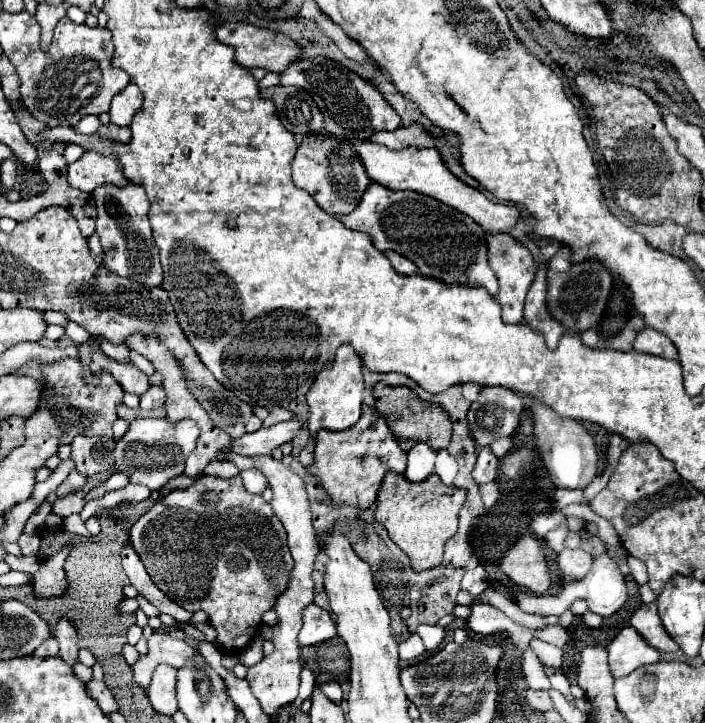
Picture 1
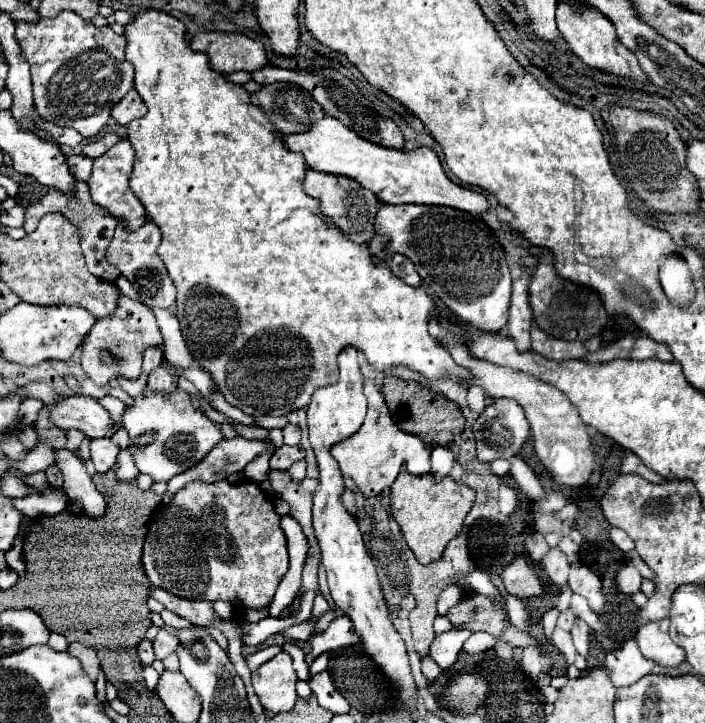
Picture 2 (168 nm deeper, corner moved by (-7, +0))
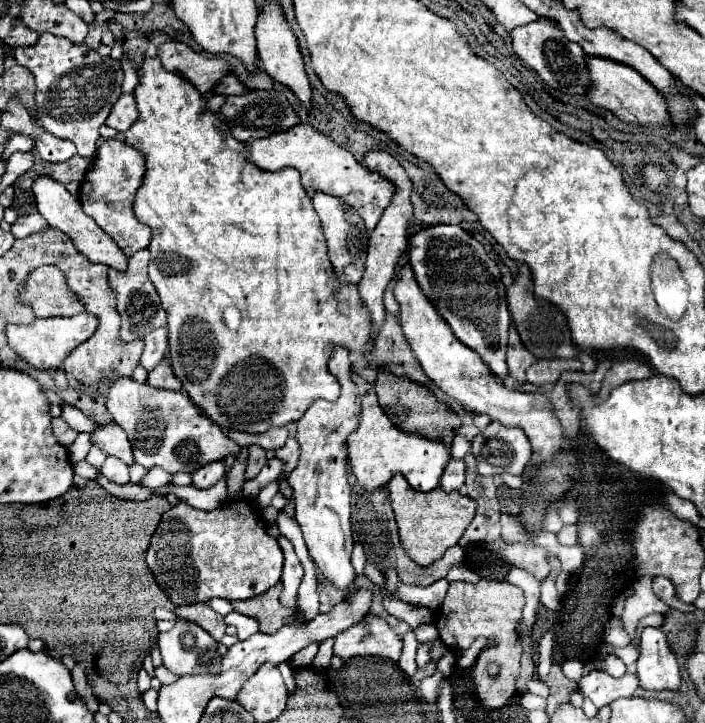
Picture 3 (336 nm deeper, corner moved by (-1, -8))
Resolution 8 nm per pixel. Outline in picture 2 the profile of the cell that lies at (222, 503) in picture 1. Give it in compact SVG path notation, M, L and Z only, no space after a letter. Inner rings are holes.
M225 480L221 482L215 482L215 484L187 484L185 488L181 488L173 500L155 516L155 520L151 522L149 526L149 532L147 532L147 538L145 538L145 546L143 546L143 568L147 570L147 576L151 580L153 586L157 588L163 588L179 598L189 598L189 600L209 600L209 602L215 602L215 600L225 600L225 602L231 602L237 606L241 604L243 608L267 608L269 602L273 600L273 594L281 582L281 578L285 576L287 568L289 568L289 554L287 554L287 540L285 540L285 534L279 526L279 516L275 512L275 506L273 506L273 500L259 488L259 484L255 482L241 482L241 484L229 484Z

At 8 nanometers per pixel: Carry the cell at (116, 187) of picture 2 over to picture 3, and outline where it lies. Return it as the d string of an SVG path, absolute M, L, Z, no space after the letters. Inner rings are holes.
M117 138L103 140L101 146L97 148L95 162L85 174L81 182L81 190L79 190L83 212L91 216L117 242L117 246L127 256L135 254L141 248L147 248L151 240L151 228L137 222L137 218L133 216L133 208L131 208L133 196L141 184L143 172L145 172L145 156L139 150L129 148L125 142Z

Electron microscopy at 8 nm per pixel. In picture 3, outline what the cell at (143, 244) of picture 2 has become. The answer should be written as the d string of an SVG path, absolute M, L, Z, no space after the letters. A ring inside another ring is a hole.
M141 250L129 258L127 272L117 272L115 268L109 268L109 284L117 292L117 310L123 318L121 322L121 338L125 342L131 342L135 338L143 338L153 328L167 324L167 312L161 308L161 300L157 296L157 290L153 282L147 278L147 264L149 264L149 250Z

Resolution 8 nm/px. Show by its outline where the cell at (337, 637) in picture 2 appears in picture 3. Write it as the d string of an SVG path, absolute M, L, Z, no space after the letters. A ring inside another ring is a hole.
M367 616L363 622L335 636L333 652L341 660L349 660L355 656L385 656L397 662L401 656L401 648L403 642L387 622Z

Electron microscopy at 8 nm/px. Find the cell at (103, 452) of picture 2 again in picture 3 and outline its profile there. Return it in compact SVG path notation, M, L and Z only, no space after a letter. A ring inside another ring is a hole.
M107 456L107 460L101 466L101 474L115 484L127 484L129 482L129 466L113 456Z

